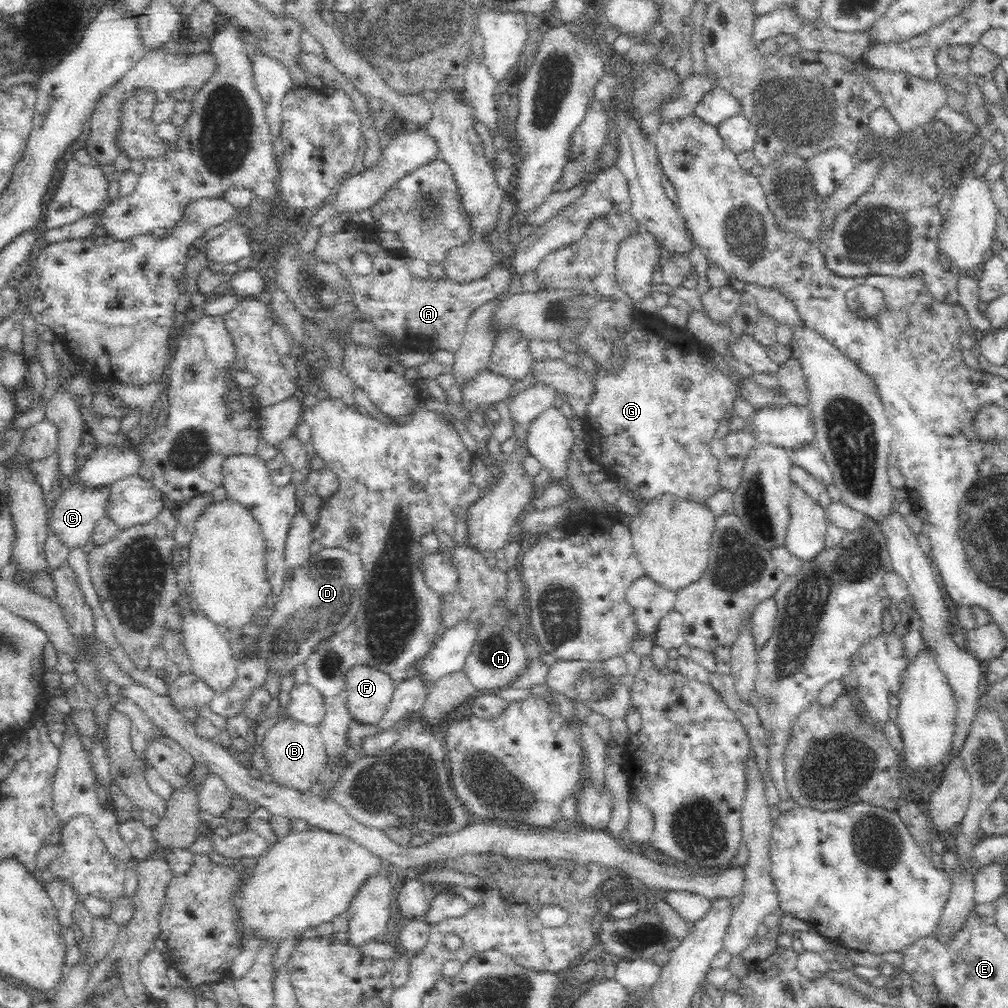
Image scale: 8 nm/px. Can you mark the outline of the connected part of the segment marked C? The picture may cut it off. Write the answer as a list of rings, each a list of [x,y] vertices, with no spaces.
[[[81,488],[59,491],[49,510],[48,527],[66,548],[83,548],[94,530],[94,524],[104,517],[108,490],[85,492]]]

